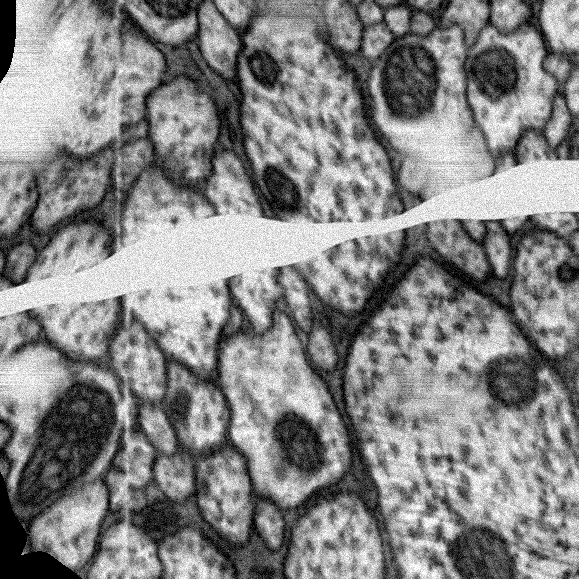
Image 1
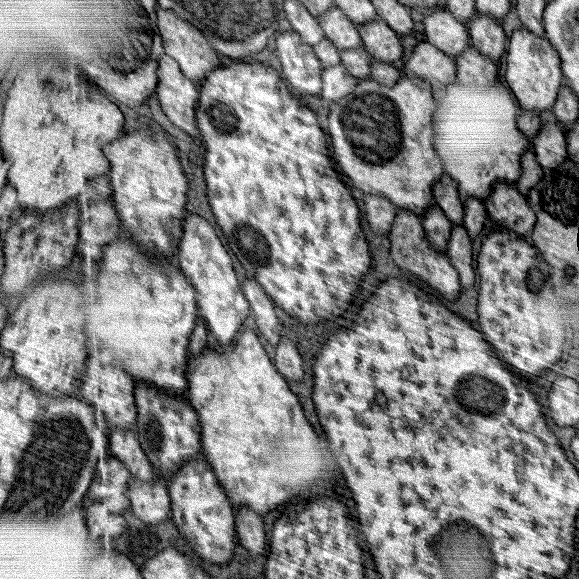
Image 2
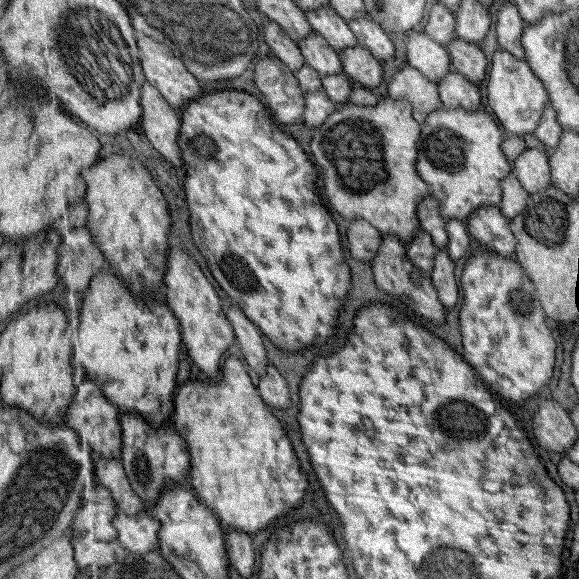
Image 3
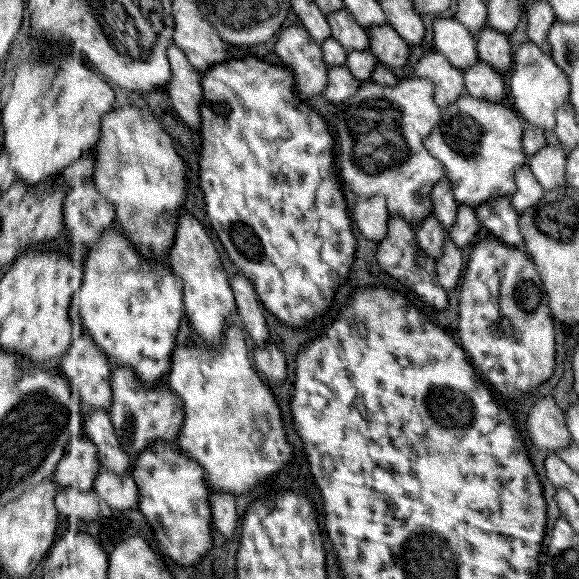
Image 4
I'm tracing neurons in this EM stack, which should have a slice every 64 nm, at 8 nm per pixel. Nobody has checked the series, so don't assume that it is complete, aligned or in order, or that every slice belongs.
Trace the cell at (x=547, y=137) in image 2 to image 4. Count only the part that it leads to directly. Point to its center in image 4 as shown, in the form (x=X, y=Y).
(x=548, y=165)

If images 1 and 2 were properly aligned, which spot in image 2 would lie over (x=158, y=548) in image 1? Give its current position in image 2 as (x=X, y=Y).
(x=139, y=563)

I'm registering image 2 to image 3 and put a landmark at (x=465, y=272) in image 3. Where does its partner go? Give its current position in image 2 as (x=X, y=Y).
(x=482, y=257)

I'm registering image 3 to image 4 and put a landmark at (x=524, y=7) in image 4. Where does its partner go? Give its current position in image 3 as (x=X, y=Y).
(x=495, y=23)

